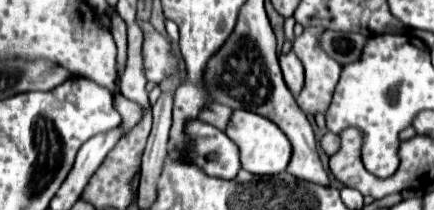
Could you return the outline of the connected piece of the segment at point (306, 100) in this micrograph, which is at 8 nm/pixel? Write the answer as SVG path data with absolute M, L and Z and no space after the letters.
M306 27L304 33L294 39L292 47L306 69L306 85L296 101L304 113L312 115L318 111L326 113L342 71L342 65L318 47L316 39L322 31L322 27Z

